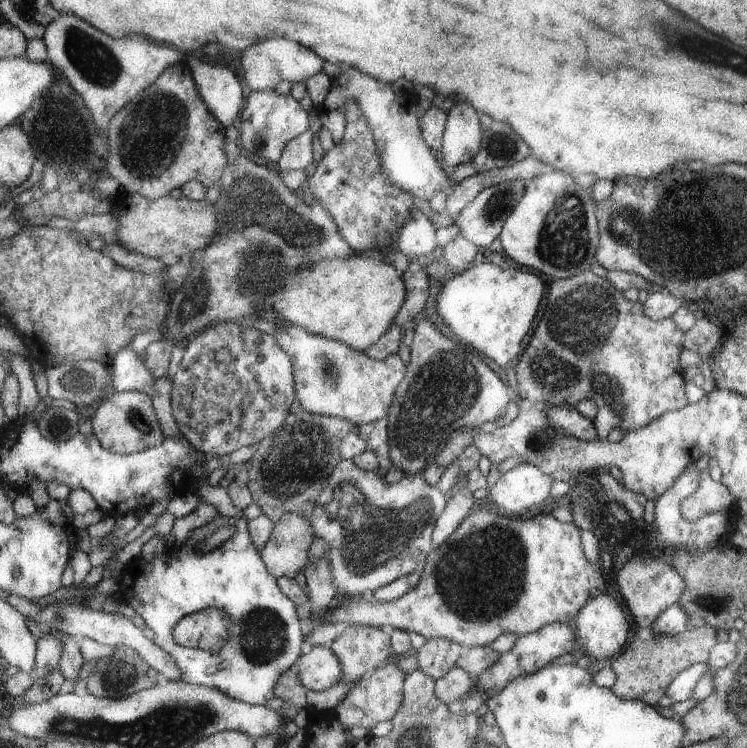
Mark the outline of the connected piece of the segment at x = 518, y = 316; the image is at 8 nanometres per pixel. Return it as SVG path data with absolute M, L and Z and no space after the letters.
M484 262L456 272L441 286L435 297L435 312L459 343L473 347L502 366L519 354L519 342L527 334L541 296L543 284L535 274Z

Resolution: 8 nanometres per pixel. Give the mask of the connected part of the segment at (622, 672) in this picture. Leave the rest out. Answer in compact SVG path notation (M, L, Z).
M710 626L689 627L677 634L653 634L649 640L639 640L635 635L620 653L610 659L610 669L615 675L611 692L621 700L640 700L654 707L664 695L668 684L682 671L695 663L705 663L708 650L716 643L716 630Z

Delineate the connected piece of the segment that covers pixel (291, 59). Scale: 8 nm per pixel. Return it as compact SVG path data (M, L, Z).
M265 40L265 42L257 42L251 48L247 48L243 52L243 60L241 60L242 69L244 70L244 79L249 86L249 90L273 90L275 84L287 80L291 84L295 82L305 82L310 76L321 72L323 60L319 56L315 56L311 50L303 48L301 44L289 42L289 40Z

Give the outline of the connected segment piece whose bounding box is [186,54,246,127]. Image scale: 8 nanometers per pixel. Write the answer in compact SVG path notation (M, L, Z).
M193 54L186 58L205 104L218 117L219 122L225 127L231 126L235 118L242 114L246 103L246 91L243 90L239 76L229 68L211 66Z

